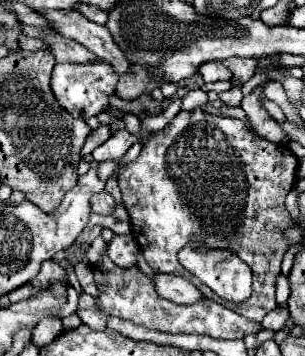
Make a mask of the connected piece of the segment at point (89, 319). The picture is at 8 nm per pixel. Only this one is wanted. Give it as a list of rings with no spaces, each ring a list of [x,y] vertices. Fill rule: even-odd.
[[[91,307],[91,309],[77,311],[77,315],[81,317],[81,321],[83,321],[85,325],[89,325],[89,327],[95,329],[95,331],[107,327],[107,319],[109,319],[109,315],[107,315],[103,309],[99,309],[99,307]]]

